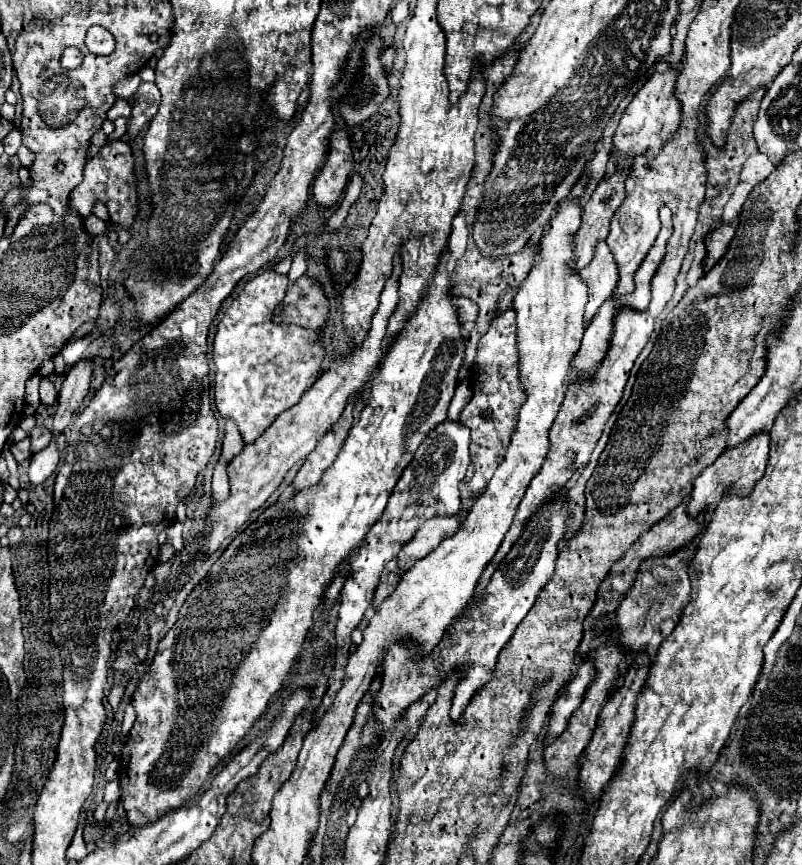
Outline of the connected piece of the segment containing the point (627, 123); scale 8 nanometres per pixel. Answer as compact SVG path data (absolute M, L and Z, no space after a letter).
M668 64L666 72L652 74L644 86L636 92L632 102L626 106L620 124L616 128L616 134L612 138L612 154L618 154L618 158L638 156L648 152L650 158L656 156L662 142L670 138L672 132L680 126L680 100L676 98L676 78L680 72L680 64Z

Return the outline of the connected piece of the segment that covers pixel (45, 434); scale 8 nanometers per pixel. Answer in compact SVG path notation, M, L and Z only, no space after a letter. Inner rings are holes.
M34 426L30 430L30 440L32 440L32 452L44 450L48 446L48 442L52 440L52 432L46 426Z

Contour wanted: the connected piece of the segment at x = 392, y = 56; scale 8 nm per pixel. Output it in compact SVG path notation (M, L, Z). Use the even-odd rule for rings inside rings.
M386 46L386 50L384 50L384 52L382 52L382 56L380 56L380 62L382 62L382 66L384 66L386 78L390 78L390 76L392 76L394 60L396 60L396 48L394 48L394 46Z

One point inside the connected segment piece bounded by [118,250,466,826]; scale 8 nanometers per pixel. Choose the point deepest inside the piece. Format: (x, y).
(232, 647)

